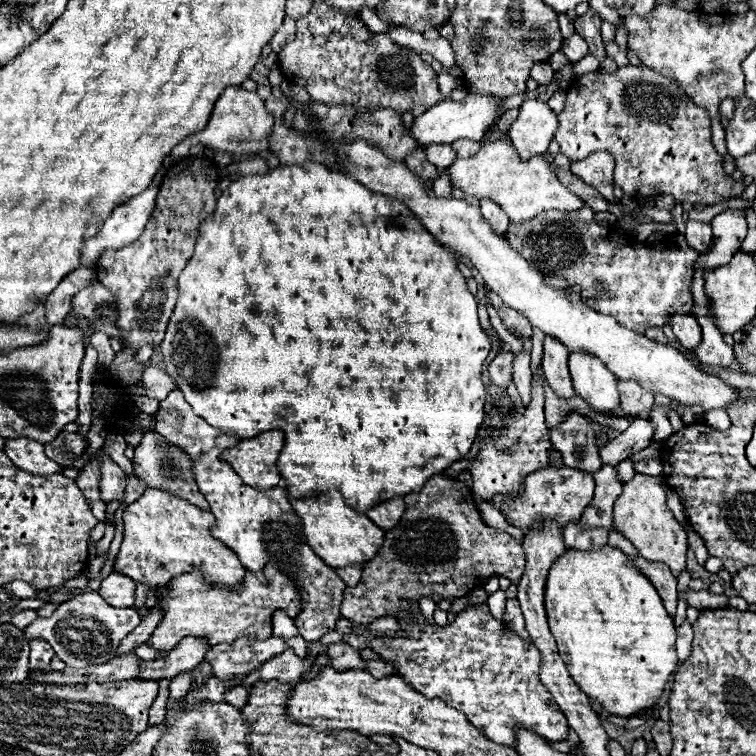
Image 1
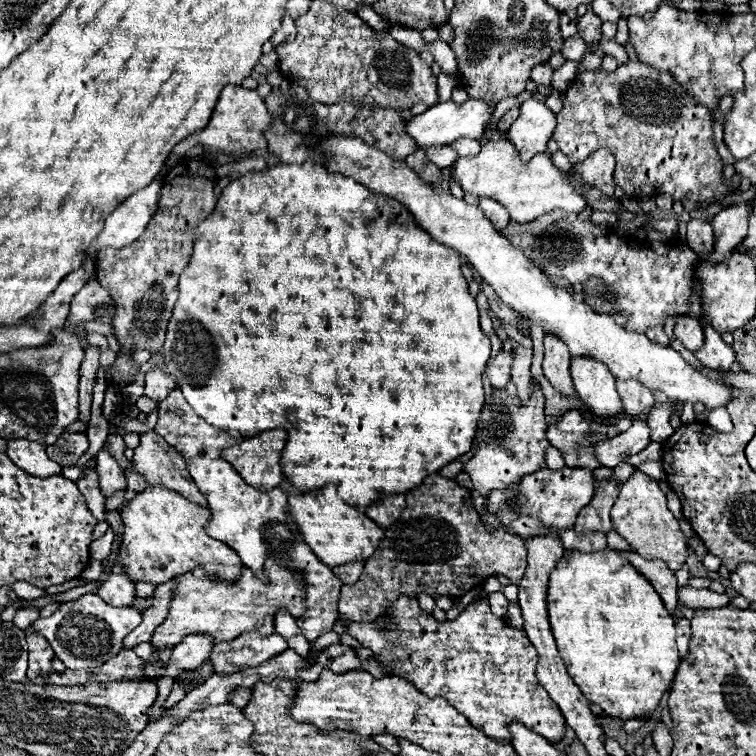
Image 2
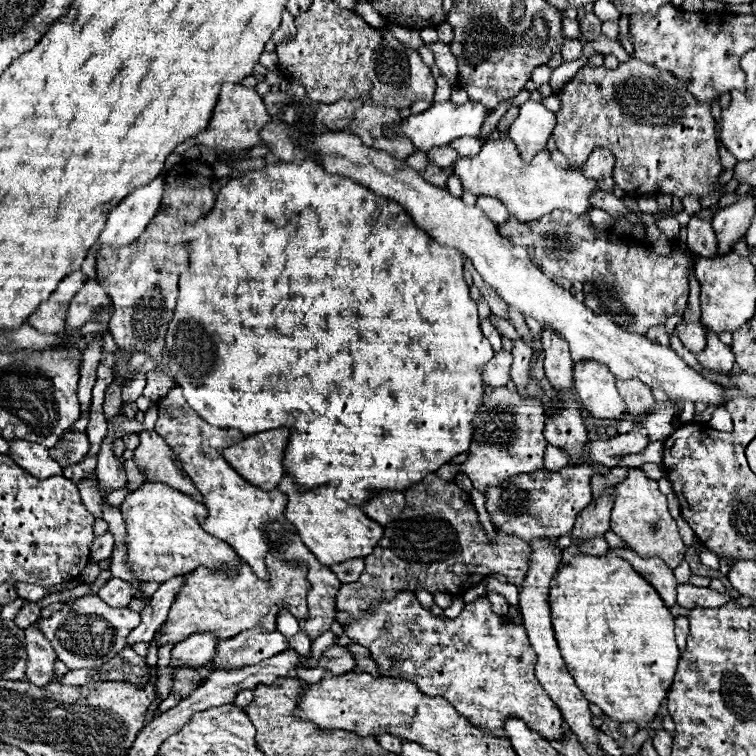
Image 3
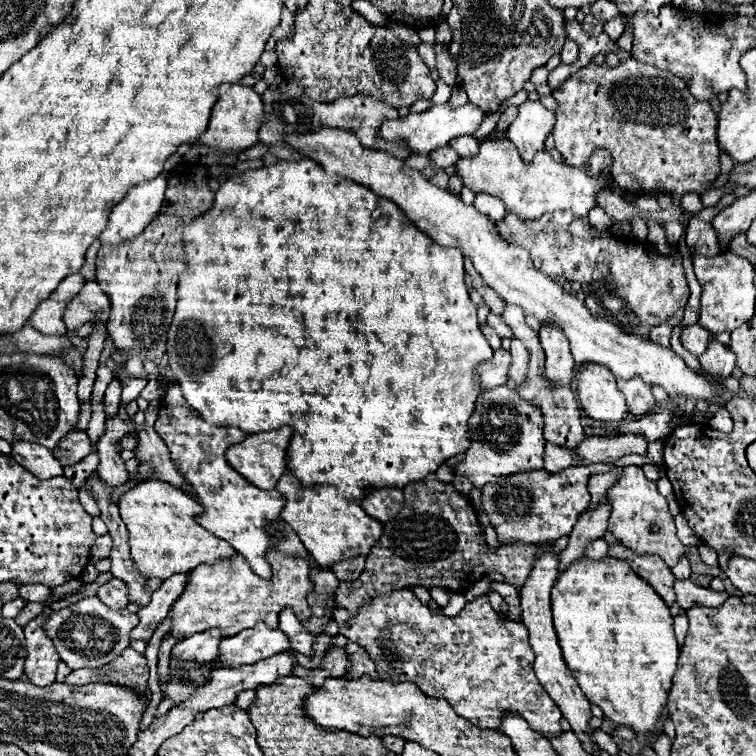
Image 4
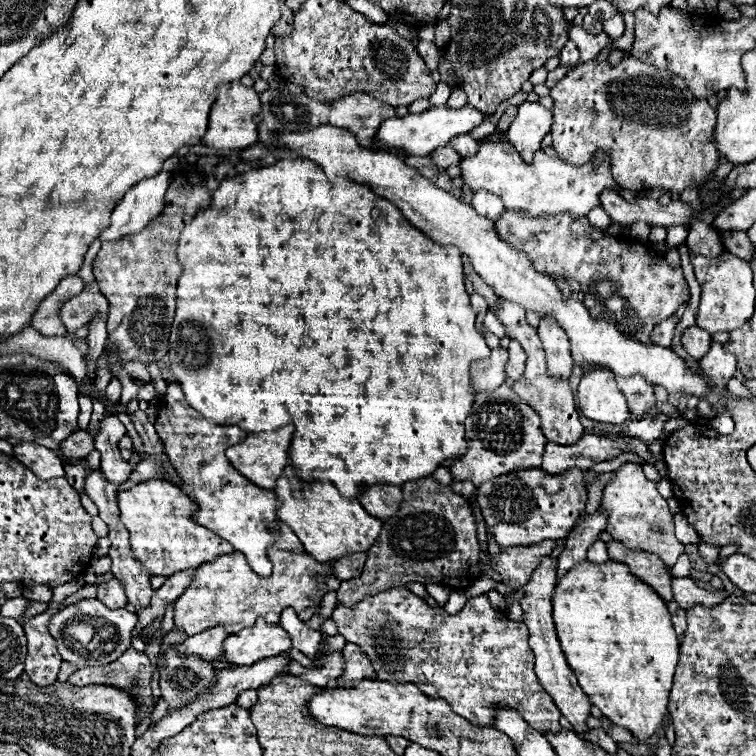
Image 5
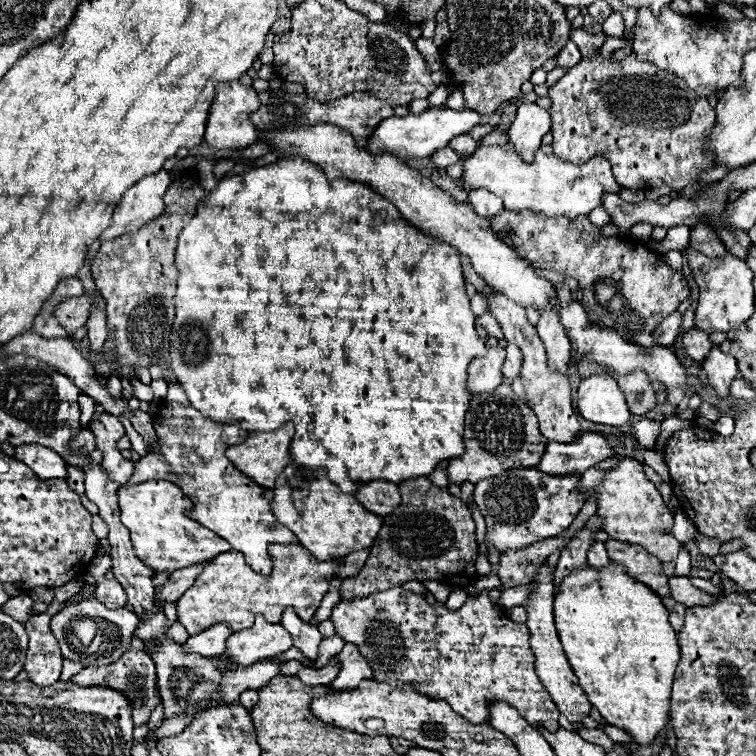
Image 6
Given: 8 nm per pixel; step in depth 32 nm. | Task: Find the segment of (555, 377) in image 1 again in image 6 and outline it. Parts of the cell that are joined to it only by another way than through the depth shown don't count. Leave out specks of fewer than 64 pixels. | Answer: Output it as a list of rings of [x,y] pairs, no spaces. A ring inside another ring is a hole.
[[[546,306],[540,310],[540,322],[536,324],[538,334],[546,346],[548,364],[554,370],[560,370],[562,374],[568,374],[570,366],[570,340],[566,336],[564,326],[560,324],[558,308]]]

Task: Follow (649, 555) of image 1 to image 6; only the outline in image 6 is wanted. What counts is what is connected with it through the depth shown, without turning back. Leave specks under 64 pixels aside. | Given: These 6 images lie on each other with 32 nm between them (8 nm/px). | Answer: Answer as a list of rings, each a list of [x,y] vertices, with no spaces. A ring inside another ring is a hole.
[[[620,458],[618,466],[610,470],[600,470],[592,466],[586,472],[582,472],[576,490],[582,492],[586,500],[596,498],[596,516],[602,518],[604,530],[610,534],[610,538],[628,544],[638,544],[662,562],[676,560],[682,544],[670,534],[670,528],[674,524],[672,512],[666,508],[656,486],[646,478],[638,460]]]

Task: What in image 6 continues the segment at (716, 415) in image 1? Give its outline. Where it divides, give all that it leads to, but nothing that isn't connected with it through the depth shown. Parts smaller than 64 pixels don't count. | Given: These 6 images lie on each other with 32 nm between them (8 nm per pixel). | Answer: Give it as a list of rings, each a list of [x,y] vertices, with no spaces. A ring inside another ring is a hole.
[[[720,416],[716,422],[714,422],[714,430],[718,434],[724,434],[724,436],[730,436],[734,432],[734,420],[730,416]]]

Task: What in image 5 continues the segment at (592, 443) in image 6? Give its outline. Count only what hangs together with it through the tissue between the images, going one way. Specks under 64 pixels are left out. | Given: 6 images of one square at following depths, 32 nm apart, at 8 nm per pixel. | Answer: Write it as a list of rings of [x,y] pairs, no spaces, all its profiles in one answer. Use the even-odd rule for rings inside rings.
[[[584,434],[572,446],[548,442],[540,468],[548,474],[562,474],[562,472],[574,470],[574,468],[588,470],[594,464],[612,460],[626,450],[632,450],[642,456],[644,452],[648,452],[648,446],[642,444],[638,438],[630,438],[626,442],[626,440],[608,440],[608,438],[596,436],[596,434]]]

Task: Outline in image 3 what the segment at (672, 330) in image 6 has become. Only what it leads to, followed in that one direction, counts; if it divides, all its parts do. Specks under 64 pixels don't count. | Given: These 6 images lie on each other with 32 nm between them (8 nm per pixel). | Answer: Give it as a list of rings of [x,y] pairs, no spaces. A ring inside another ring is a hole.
[[[662,324],[662,326],[654,326],[654,328],[650,328],[650,330],[648,330],[648,338],[650,338],[652,342],[658,342],[658,344],[664,344],[664,346],[670,346],[670,336],[668,336],[664,324]]]

